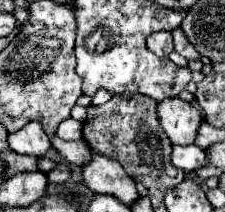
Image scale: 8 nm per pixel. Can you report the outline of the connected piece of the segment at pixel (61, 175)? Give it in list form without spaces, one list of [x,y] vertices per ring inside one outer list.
[[[58,165],[56,169],[52,169],[52,171],[48,173],[48,181],[50,181],[50,183],[64,183],[64,181],[68,181],[70,177],[72,177],[70,165]]]

